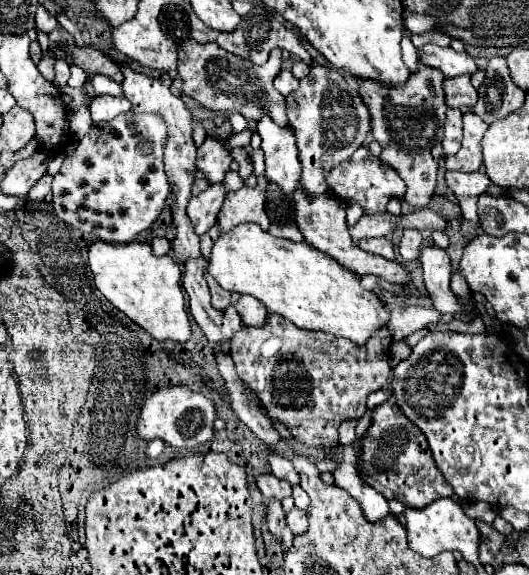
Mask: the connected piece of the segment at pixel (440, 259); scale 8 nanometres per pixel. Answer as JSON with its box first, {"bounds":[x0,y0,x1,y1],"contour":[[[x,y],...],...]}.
{"bounds":[419,246,473,318],"contour":[[[427,246],[423,248],[421,256],[419,256],[419,264],[425,270],[425,286],[431,294],[431,300],[435,304],[435,308],[443,314],[469,314],[473,318],[471,312],[467,312],[465,308],[459,306],[457,296],[451,292],[449,280],[451,280],[451,262],[445,250],[437,248],[437,246]]]}

